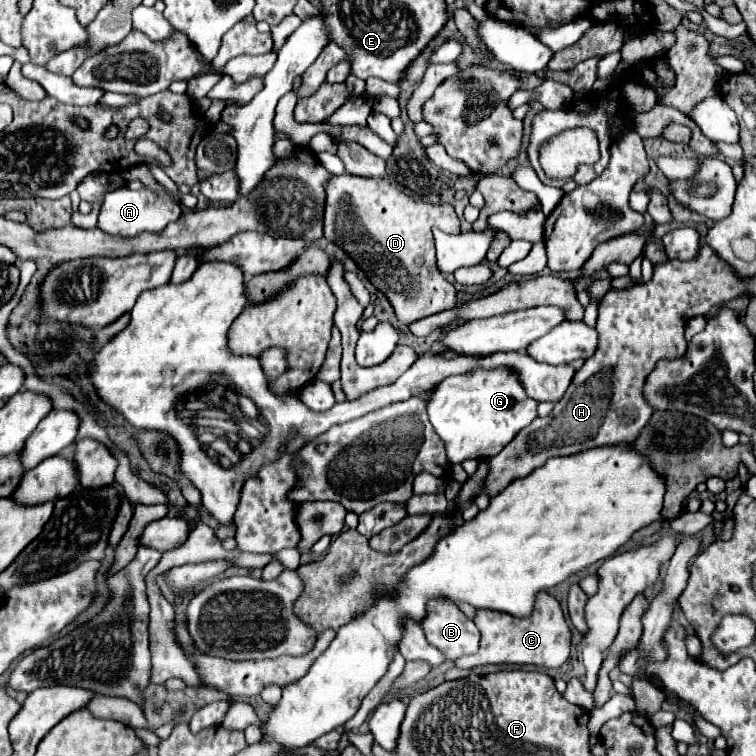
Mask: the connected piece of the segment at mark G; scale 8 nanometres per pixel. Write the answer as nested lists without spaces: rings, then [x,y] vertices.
[[[476,369],[474,373],[452,375],[438,383],[428,397],[426,409],[434,431],[446,445],[448,461],[462,463],[466,459],[482,461],[498,455],[520,429],[538,417],[536,405],[536,401],[526,397],[522,385],[518,385],[514,371]]]

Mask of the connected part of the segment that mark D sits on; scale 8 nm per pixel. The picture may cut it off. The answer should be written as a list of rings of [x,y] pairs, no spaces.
[[[348,173],[336,175],[326,185],[326,213],[324,213],[324,237],[332,243],[338,243],[348,257],[364,271],[368,281],[382,291],[394,313],[402,325],[410,325],[422,317],[446,311],[456,307],[456,289],[448,283],[438,265],[436,265],[436,251],[434,251],[434,229],[446,233],[460,233],[460,219],[454,213],[454,207],[448,203],[432,205],[432,203],[418,203],[406,193],[398,191],[386,179],[362,179]]]

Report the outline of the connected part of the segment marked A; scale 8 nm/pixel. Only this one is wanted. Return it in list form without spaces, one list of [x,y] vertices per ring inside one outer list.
[[[128,187],[110,191],[102,203],[100,215],[98,215],[98,229],[110,235],[120,235],[120,237],[136,237],[144,231],[162,231],[168,223],[176,221],[180,217],[182,209],[178,203],[170,201],[168,197],[164,199],[162,195],[156,195],[152,189],[144,187],[138,191],[132,191]]]

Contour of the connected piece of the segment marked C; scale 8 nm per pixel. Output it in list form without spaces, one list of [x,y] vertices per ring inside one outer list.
[[[538,593],[538,605],[534,605],[534,613],[526,619],[510,617],[508,613],[494,613],[488,609],[478,609],[474,623],[482,633],[480,651],[470,657],[460,657],[454,661],[458,669],[474,669],[478,665],[540,665],[540,667],[560,667],[570,655],[570,629],[564,621],[560,603],[548,593]]]

